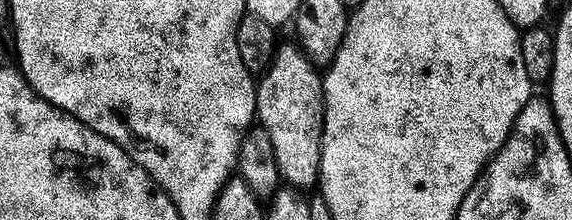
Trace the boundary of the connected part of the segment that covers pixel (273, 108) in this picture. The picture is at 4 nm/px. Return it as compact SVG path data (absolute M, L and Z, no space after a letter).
M280 45L275 51L271 67L263 71L258 79L255 88L255 112L257 115L258 125L265 128L265 132L269 132L269 138L273 140L273 156L277 156L277 168L279 169L280 179L284 183L290 184L295 188L304 188L303 186L314 187L319 180L319 165L321 164L321 148L323 147L323 80L320 71L315 71L315 66L298 50L295 46Z

